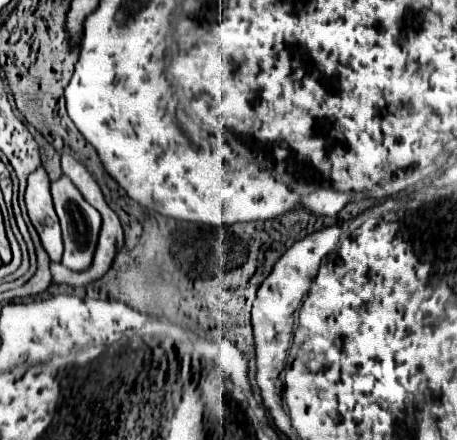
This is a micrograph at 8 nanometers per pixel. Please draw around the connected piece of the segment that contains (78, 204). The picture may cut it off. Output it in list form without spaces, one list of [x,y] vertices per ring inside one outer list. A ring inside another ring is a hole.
[[[65,174],[59,180],[51,182],[51,194],[53,194],[55,212],[63,228],[65,252],[61,262],[71,270],[87,270],[93,260],[93,252],[95,252],[99,228],[101,228],[101,214],[83,198],[83,194],[77,190],[77,186],[73,186],[73,182],[69,182],[69,178],[65,178]]]

